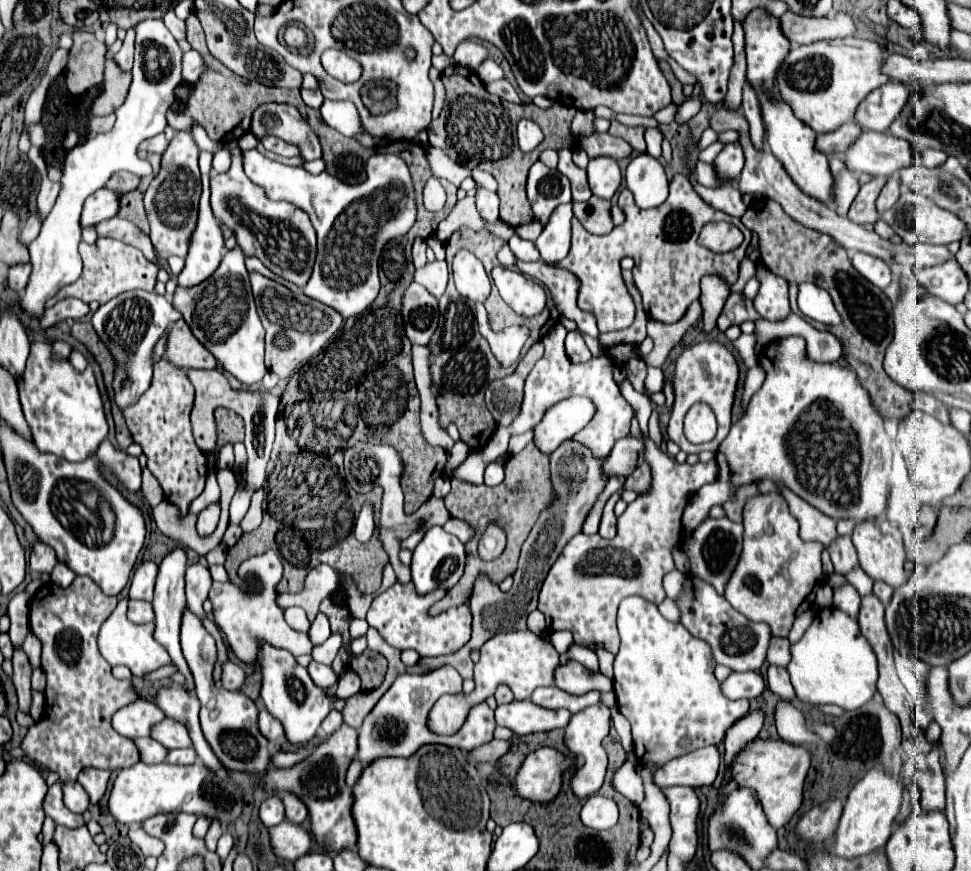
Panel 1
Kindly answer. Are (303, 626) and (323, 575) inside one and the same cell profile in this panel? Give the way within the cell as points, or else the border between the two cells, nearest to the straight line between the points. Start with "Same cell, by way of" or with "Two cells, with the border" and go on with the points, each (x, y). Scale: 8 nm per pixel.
Two cells, with the border (284, 611), (288, 607), (302, 608), (306, 612), (308, 619), (312, 621)

